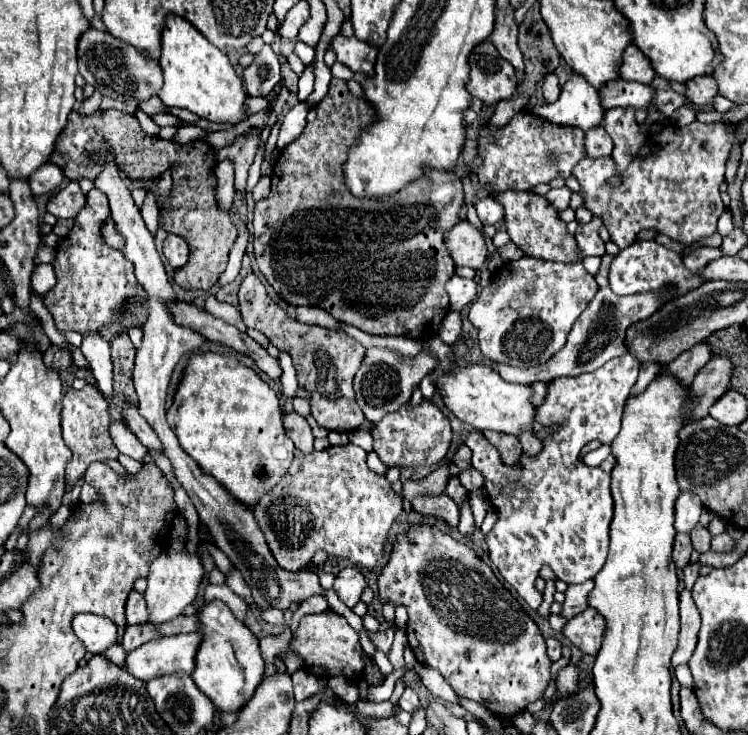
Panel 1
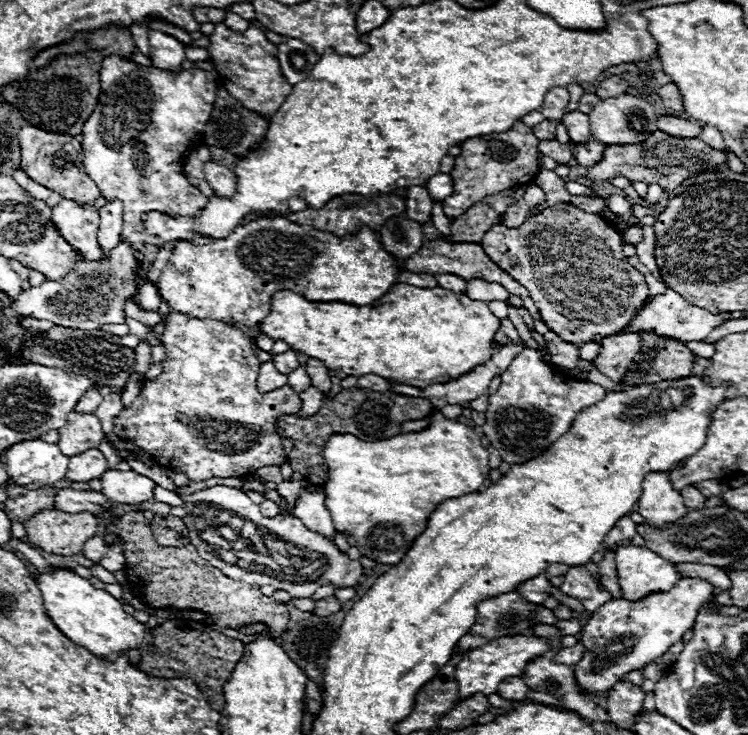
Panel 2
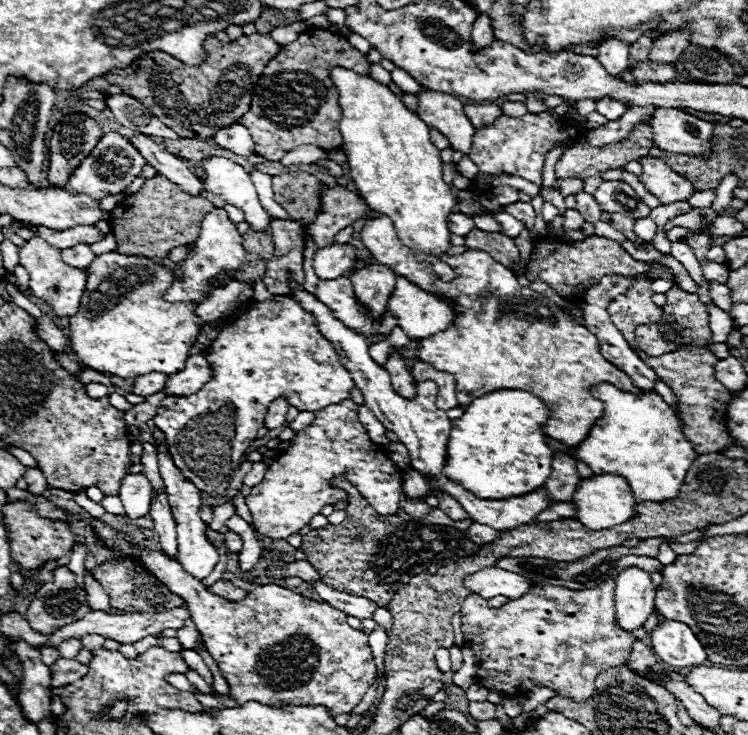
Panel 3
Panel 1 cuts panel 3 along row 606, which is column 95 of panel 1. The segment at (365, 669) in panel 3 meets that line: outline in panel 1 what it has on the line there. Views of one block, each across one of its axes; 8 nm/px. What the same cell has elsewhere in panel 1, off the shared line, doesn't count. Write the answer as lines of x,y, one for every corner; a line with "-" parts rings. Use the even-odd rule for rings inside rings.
92,188
88,200
74,218
74,226
64,240
56,246
56,258
52,260
56,272
56,286
42,298
44,306
52,314
60,332
74,330
82,336
88,332
100,332
102,326
110,326
122,318
128,300
146,304
146,292
134,276
134,264
130,264
120,250
110,248
102,240
102,224
110,216
106,194

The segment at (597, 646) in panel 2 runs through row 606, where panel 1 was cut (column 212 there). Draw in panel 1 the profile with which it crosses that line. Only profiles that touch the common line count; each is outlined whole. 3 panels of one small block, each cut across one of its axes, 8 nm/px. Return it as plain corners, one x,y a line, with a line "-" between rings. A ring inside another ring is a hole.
220,600
208,602
198,610
198,624
202,644
198,646
196,668
190,676
218,710
238,712
252,698
264,678
264,660
260,656
258,638
244,622
236,620
230,608

